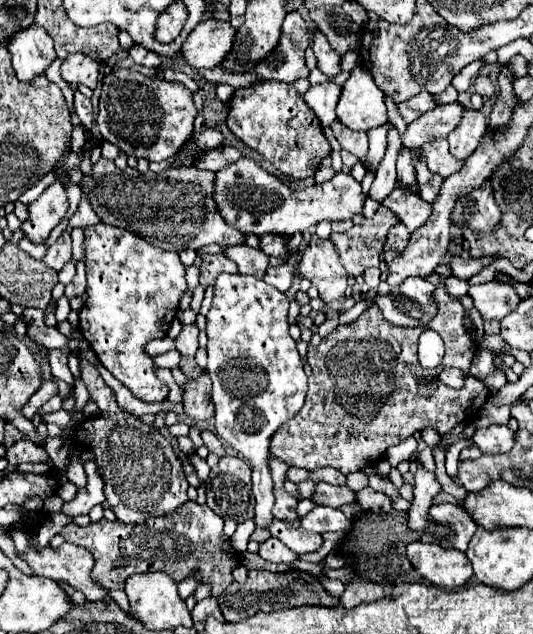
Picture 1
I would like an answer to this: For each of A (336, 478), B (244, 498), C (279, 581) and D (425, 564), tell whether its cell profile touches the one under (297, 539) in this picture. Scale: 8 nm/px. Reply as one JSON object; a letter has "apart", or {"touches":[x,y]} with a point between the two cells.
{"A":"apart","B":"apart","C":"apart","D":"apart"}

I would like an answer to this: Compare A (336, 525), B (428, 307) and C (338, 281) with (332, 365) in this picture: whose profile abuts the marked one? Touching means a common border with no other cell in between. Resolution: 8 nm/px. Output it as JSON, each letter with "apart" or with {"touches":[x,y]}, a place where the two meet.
{"A":"apart","B":{"touches":[393,323]},"C":"apart"}

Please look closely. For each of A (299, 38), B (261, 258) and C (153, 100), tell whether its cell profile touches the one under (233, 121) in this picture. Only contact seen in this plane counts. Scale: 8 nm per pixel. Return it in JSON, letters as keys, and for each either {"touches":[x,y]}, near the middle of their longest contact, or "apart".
{"A":{"touches":[283,81]},"B":"apart","C":"apart"}

